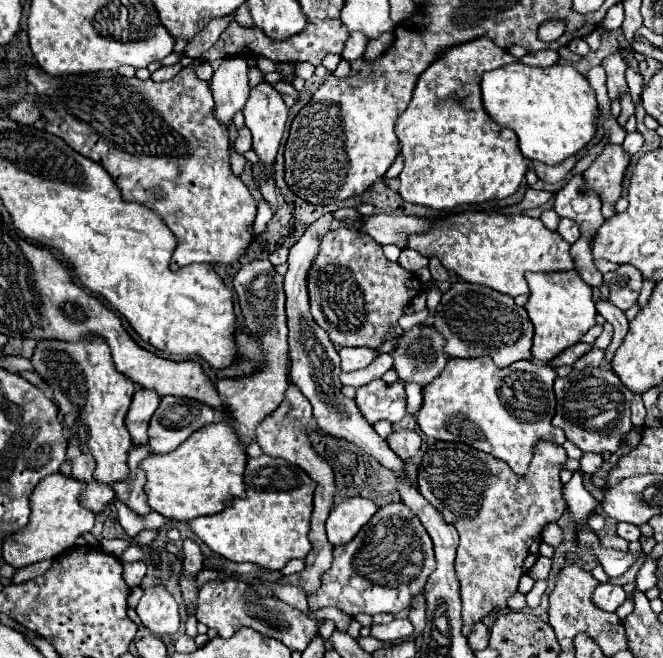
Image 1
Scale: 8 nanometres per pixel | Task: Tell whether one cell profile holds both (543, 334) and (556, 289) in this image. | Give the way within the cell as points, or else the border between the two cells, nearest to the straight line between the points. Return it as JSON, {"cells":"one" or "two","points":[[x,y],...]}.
{"cells":"one","points":[[554,312]]}

